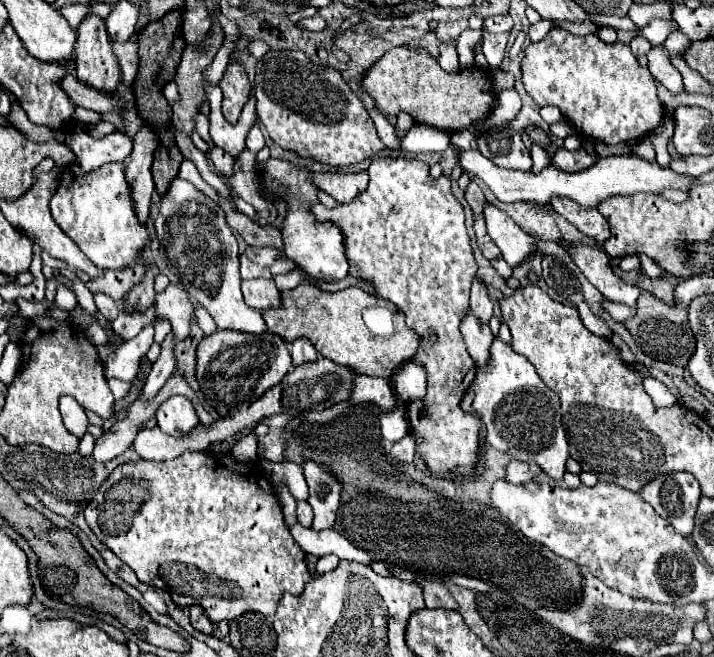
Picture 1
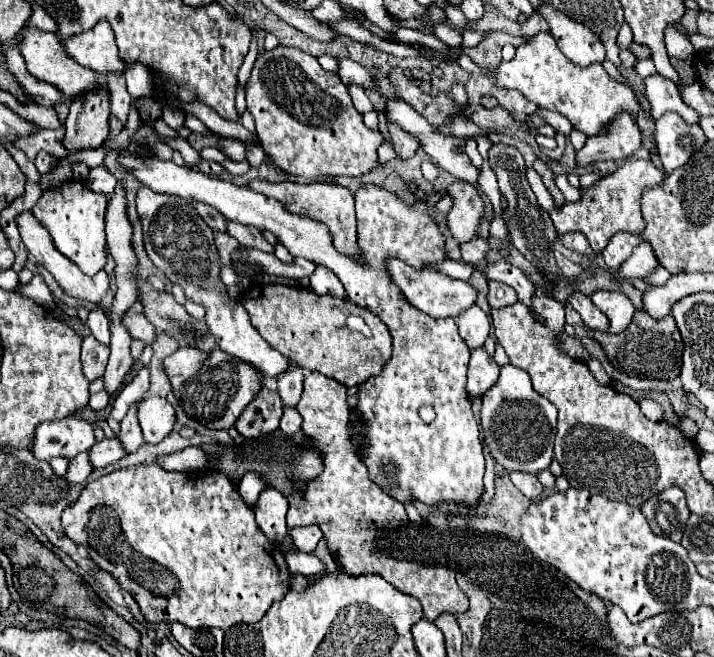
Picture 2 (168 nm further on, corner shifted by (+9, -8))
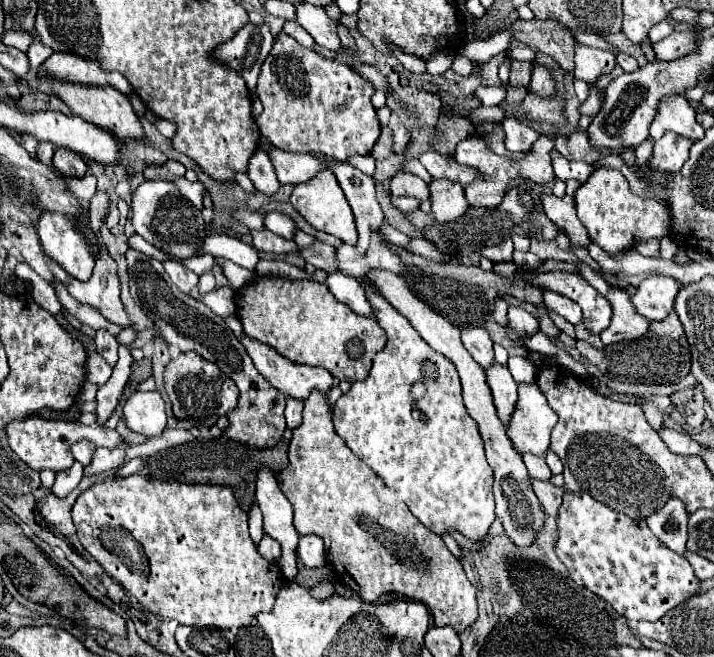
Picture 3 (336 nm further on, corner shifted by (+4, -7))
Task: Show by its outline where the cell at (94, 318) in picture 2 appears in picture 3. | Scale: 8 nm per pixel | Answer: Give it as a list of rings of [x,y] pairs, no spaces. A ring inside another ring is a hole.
[[[96,330],[94,342],[96,342],[96,350],[102,354],[102,358],[106,362],[112,362],[112,366],[114,366],[116,358],[118,358],[118,354],[116,354],[116,350],[118,350],[116,338],[112,334],[108,334],[108,330]]]

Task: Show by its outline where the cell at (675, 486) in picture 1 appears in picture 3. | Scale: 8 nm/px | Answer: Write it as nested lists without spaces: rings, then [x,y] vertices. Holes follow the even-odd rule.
[[[672,496],[660,510],[646,518],[648,528],[674,552],[686,552],[688,540],[688,512],[680,498]]]

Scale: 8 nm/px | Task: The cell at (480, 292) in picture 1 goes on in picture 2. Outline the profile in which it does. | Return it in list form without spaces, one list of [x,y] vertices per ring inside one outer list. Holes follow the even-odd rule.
[[[477,305],[465,309],[457,317],[457,325],[459,325],[461,339],[467,343],[469,349],[483,347],[483,343],[489,335],[489,317]]]

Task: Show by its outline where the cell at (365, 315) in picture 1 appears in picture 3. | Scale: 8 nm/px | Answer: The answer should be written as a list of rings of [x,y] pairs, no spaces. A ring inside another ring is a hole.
[[[258,278],[254,284],[248,284],[236,292],[236,306],[238,306],[244,332],[250,338],[256,338],[264,344],[274,346],[280,354],[284,354],[294,362],[320,366],[328,370],[336,382],[364,380],[370,372],[372,356],[380,352],[388,342],[386,332],[380,328],[380,324],[374,318],[354,314],[354,310],[350,310],[340,300],[336,300],[332,292],[326,290],[326,284],[320,284],[320,282],[290,280],[290,278]]]

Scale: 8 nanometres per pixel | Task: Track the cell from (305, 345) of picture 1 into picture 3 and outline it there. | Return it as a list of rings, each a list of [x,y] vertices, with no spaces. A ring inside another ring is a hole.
[[[286,398],[286,424],[288,428],[296,428],[302,418],[302,400],[298,402],[296,398]]]

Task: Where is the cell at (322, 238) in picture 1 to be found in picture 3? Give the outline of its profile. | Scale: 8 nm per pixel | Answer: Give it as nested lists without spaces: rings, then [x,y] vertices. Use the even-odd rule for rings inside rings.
[[[328,272],[326,278],[326,286],[328,290],[344,304],[348,304],[356,314],[362,316],[372,316],[370,304],[364,298],[364,290],[360,290],[358,282],[352,276],[346,276],[342,272]]]

